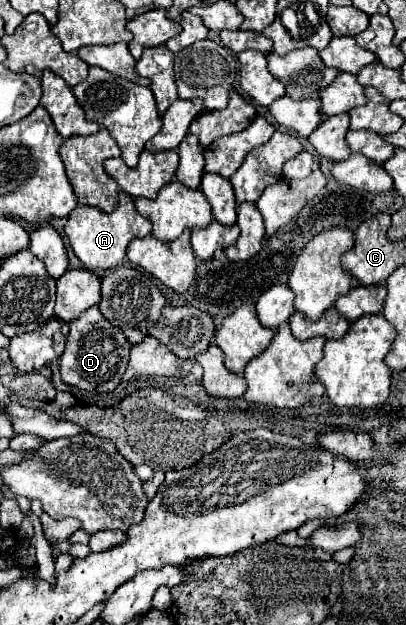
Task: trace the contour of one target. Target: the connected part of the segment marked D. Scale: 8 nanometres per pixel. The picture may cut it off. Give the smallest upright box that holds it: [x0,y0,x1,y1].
[60,306,132,392]

